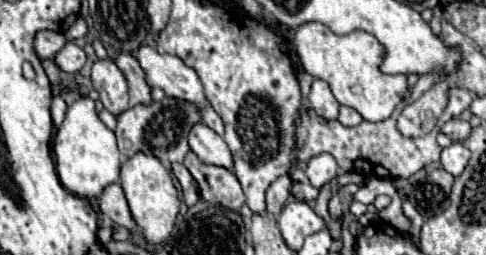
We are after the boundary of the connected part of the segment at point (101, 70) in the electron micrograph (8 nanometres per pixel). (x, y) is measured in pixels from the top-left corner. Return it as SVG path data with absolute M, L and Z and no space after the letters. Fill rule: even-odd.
M111 58L93 62L91 80L93 80L93 88L101 94L103 106L113 116L129 108L127 106L127 80Z

